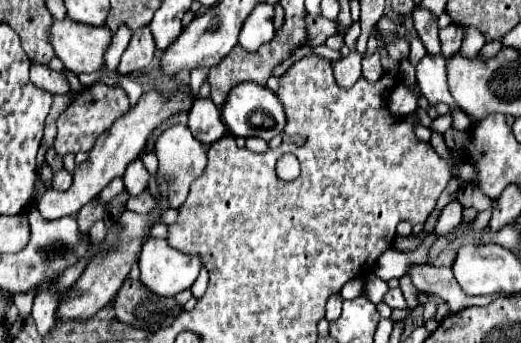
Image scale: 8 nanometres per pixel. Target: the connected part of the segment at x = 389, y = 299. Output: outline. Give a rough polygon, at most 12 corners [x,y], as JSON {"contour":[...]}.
{"contour":[[400,287],[388,289],[384,301],[390,309],[404,309]]}

